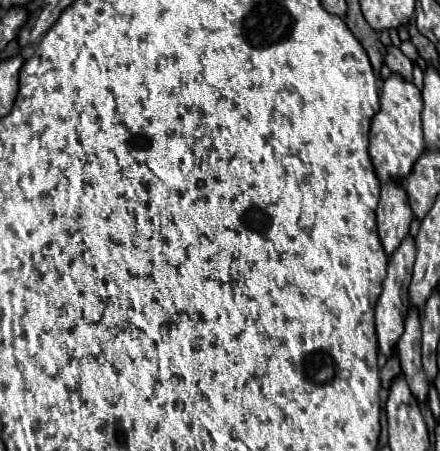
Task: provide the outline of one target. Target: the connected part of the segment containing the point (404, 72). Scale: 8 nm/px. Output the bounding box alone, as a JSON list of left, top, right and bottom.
[385,46,413,82]

